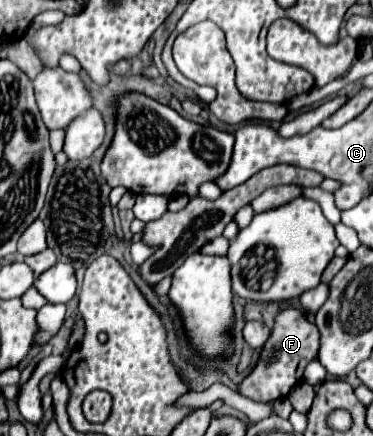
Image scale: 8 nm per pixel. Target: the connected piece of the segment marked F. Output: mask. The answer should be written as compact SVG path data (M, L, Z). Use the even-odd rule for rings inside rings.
M286 308L278 312L274 320L274 328L270 338L260 350L260 358L252 372L238 384L238 394L258 400L258 402L274 402L278 398L286 398L290 390L302 382L302 374L306 366L316 358L320 348L320 332L314 322L306 318L306 314L298 308Z

